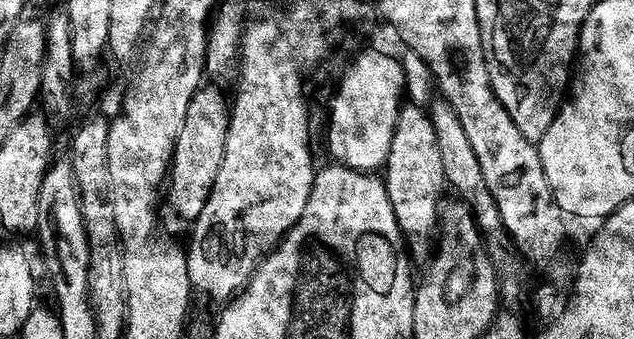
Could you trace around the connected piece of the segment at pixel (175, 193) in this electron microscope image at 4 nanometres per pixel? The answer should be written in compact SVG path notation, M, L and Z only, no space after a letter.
M208 86L197 90L191 104L187 104L187 120L183 120L179 140L175 140L175 152L167 175L169 206L186 224L197 221L199 212L203 212L203 204L207 204L207 196L211 196L215 176L219 176L219 168L223 164L223 148L227 140L230 103L227 98L225 102L215 87Z

